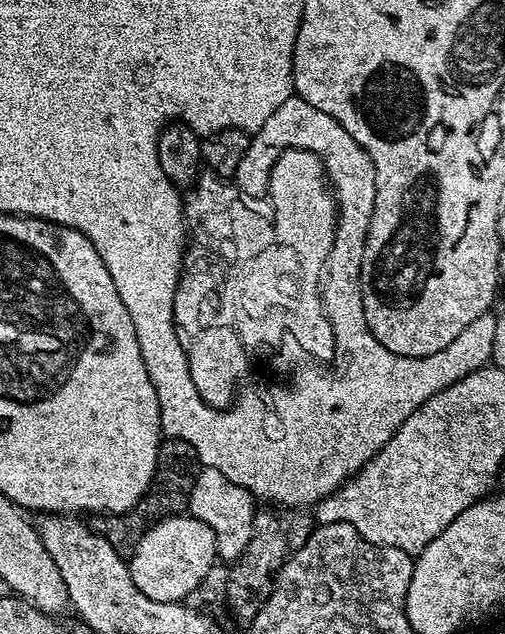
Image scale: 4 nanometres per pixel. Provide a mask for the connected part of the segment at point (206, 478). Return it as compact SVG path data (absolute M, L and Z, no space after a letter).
M202 468L197 475L197 482L191 491L188 516L201 520L211 527L217 540L217 556L223 562L232 563L243 555L247 543L253 534L253 514L255 512L255 498L248 489L239 487L214 469Z

